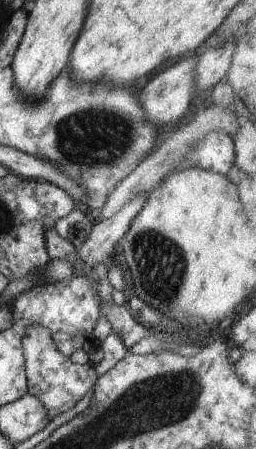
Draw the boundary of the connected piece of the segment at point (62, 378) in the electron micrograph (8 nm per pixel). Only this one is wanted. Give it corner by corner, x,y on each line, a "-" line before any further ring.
31,324
24,331
22,346
26,361
26,378
28,379
28,393
37,397
45,406
48,419
51,421
59,414
74,408
83,397
89,394
98,378
93,362
76,364
58,349
49,331
41,324

